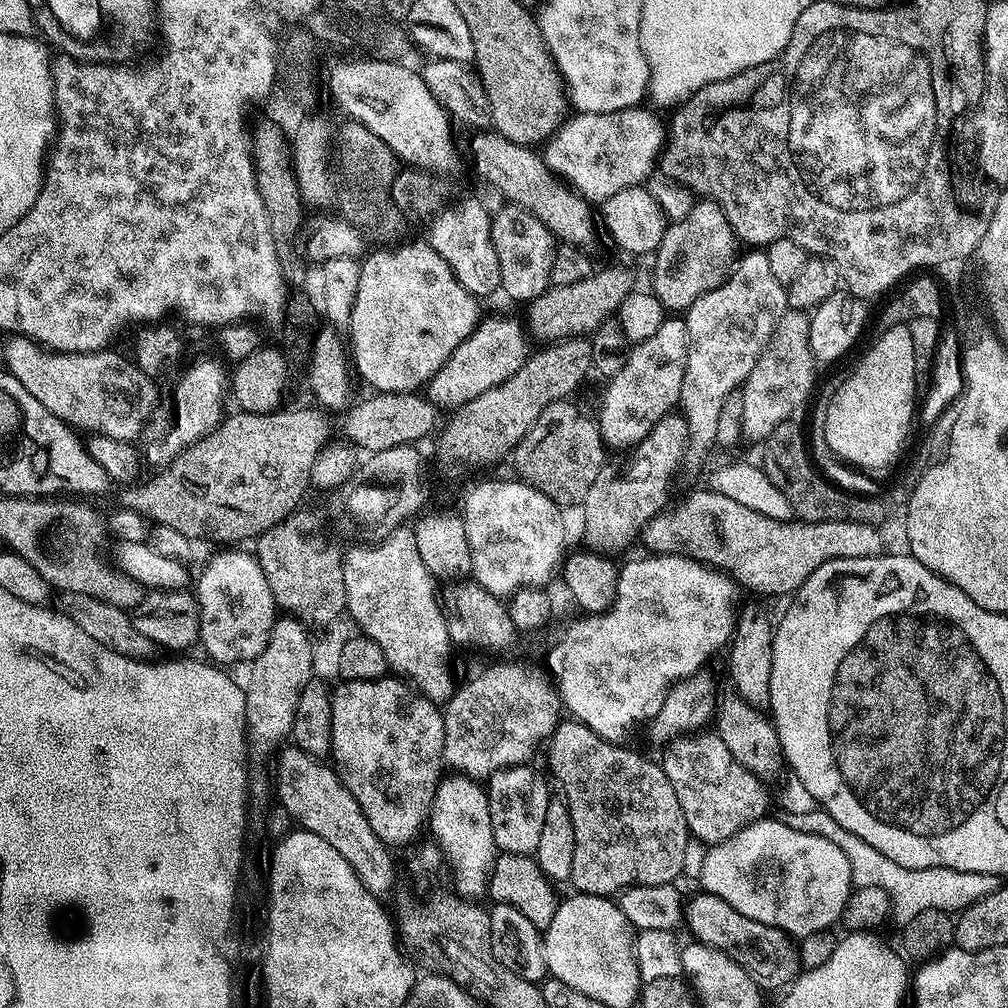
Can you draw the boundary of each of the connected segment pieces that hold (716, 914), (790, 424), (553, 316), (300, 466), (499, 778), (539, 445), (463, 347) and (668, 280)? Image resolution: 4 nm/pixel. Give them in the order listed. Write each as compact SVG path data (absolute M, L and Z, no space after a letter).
M699 894L692 901L688 900L683 909L683 923L692 931L691 939L697 944L705 944L714 950L722 950L761 990L768 988L787 989L800 975L800 953L793 937L778 930L774 926L766 926L762 922L754 922L754 918L746 918L746 914L738 914L730 902L722 902L722 898Z
M792 418L783 420L762 444L764 472L770 478L770 482L774 482L774 486L778 486L782 494L786 494L786 502L790 502L793 517L803 520L805 524L845 520L883 525L883 520L888 516L889 505L883 500L884 505L876 496L845 492L829 481L814 463L809 445L806 443L806 434L804 438L803 430L794 421Z
M597 267L582 282L570 286L550 286L537 300L531 301L528 316L541 341L555 342L570 336L591 334L619 313L622 302L637 287L628 268Z
M316 406L312 408L286 408L281 407L277 411L268 413L248 413L241 410L234 411L231 414L225 415L219 427L210 435L204 436L203 439L191 447L184 449L179 456L171 461L172 466L165 470L161 476L153 478L149 484L137 483L133 486L128 486L124 493L121 494L120 500L125 509L136 511L148 517L151 521L157 520L156 524L165 528L173 528L178 530L178 534L186 534L194 542L201 542L200 540L217 540L220 546L232 546L237 542L244 542L240 540L251 541L253 538L258 538L266 530L270 530L278 522L282 522L286 517L291 516L293 512L301 507L300 499L307 494L308 488L312 484L312 467L318 458L318 454L323 450L325 444L329 441L328 424L323 420L321 409Z
M517 766L503 768L493 776L487 777L490 826L494 834L494 842L500 852L513 852L519 856L535 853L550 803L550 797L548 797L550 784L543 775L541 776L532 769L532 766Z
M566 399L546 406L546 410L538 414L538 422L530 426L514 449L516 466L524 482L561 506L583 505L586 494L590 494L590 486L594 486L594 478L606 467L606 445L597 421L583 416L579 406L572 403L571 399Z
M485 315L465 340L446 358L446 362L432 375L426 385L426 395L437 405L452 404L459 406L478 398L478 394L486 394L486 390L494 390L506 378L510 378L527 362L530 355L528 336L524 328L512 316Z
M701 199L686 218L673 220L665 227L662 242L654 253L650 291L669 313L683 313L702 294L727 280L738 259L736 247L738 241L730 222L726 222L726 214L713 200Z

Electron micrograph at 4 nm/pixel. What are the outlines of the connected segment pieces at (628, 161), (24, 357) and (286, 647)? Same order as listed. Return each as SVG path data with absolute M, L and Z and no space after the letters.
M637 106L626 110L614 110L606 114L593 112L576 112L556 129L543 145L542 157L544 165L552 171L553 176L559 178L567 187L575 190L589 202L603 202L618 190L635 188L643 185L653 175L660 150L666 139L666 128L651 107Z
M27 337L13 339L8 348L7 371L50 414L72 426L81 424L91 433L129 442L148 424L156 408L156 384L131 359L113 350L98 352L53 352Z
M284 614L277 619L270 630L270 642L266 650L251 661L248 684L244 688L246 716L253 737L260 740L280 740L289 735L294 726L294 710L298 710L298 698L302 690L314 679L312 672L312 640L303 620L292 614Z

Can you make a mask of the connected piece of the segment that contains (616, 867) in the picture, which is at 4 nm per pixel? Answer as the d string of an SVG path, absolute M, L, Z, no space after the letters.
M562 720L557 724L546 747L547 775L555 787L556 784L560 787L564 795L562 803L568 808L570 826L574 828L574 866L570 884L576 887L573 889L577 893L611 897L625 888L671 884L684 876L682 862L686 859L686 846L690 842L686 814L682 814L678 794L674 794L670 778L666 778L657 761L655 764L640 752L604 740L585 724L573 720Z

